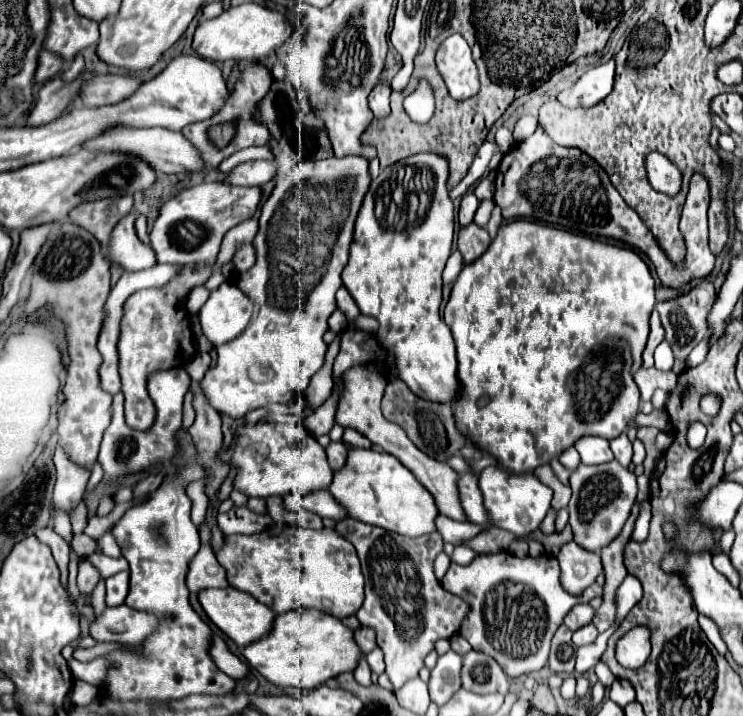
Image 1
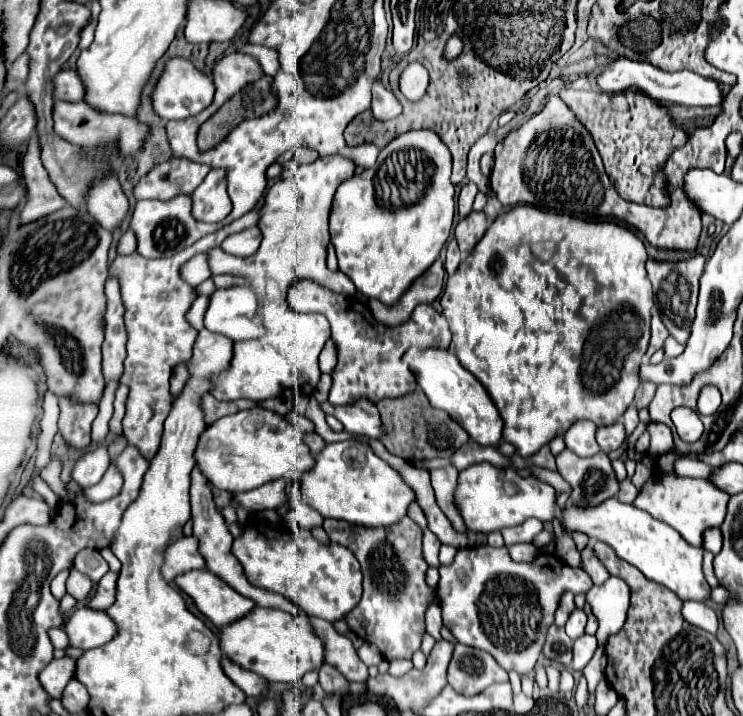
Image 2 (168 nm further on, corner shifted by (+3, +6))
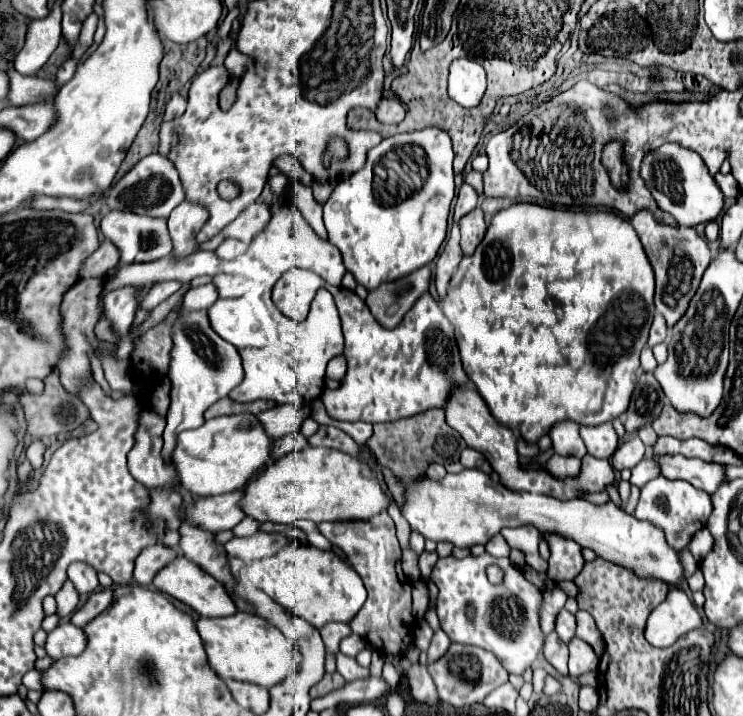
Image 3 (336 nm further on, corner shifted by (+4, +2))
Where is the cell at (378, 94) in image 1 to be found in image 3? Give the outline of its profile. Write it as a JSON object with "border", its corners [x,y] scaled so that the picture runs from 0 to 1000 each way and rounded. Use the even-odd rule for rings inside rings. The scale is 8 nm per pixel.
{"border":[[[513,135],[505,158],[513,172],[540,172],[545,163],[545,149],[529,135]]]}

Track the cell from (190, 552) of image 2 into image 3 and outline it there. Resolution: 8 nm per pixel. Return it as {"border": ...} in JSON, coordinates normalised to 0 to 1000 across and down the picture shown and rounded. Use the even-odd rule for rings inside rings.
{"border":[[[209,758],[209,761],[195,764],[190,770],[190,775],[182,781],[179,811],[187,817],[203,817],[209,803],[236,781],[238,781],[238,770],[233,764],[219,761],[219,758]]]}

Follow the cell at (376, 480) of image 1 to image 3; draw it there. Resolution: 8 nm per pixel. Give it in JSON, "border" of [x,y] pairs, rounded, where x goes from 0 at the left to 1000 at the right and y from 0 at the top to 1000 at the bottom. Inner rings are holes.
{"border":[[[413,624],[384,635],[354,655],[330,680],[327,711],[351,730],[367,728],[394,733],[402,725],[424,730],[499,725],[513,714],[521,714],[526,700],[526,691],[510,680],[507,663],[489,644],[456,627]]]}

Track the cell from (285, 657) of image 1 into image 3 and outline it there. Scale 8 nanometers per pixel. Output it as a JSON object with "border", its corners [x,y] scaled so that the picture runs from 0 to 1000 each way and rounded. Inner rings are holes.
{"border":[[[319,856],[297,865],[268,865],[265,881],[273,892],[284,932],[297,948],[319,948],[351,959],[367,959],[384,951],[405,929],[405,915],[394,895],[370,873],[341,856]]]}

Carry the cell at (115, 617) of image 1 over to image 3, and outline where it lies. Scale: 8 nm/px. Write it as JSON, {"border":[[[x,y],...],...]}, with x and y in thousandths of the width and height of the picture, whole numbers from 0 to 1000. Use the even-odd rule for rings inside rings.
{"border":[[[82,867],[71,884],[63,887],[63,915],[71,920],[93,918],[93,915],[109,915],[117,904],[117,887],[109,876],[98,873],[96,867]]]}

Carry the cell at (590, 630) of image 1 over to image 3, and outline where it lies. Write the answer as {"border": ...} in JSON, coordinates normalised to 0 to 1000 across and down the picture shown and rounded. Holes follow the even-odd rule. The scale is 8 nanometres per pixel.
{"border":[[[758,851],[758,853],[750,859],[750,870],[747,870],[747,881],[752,884],[755,895],[766,898],[766,895],[774,890],[774,876],[777,876],[774,859],[766,856],[763,851]]]}

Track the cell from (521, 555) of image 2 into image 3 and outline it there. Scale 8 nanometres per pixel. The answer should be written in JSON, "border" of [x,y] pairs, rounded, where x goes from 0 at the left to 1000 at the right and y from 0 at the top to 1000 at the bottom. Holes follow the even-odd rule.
{"border":[[[666,747],[655,761],[653,761],[653,770],[666,775],[666,778],[685,778],[688,772],[688,764],[682,761],[682,756],[677,753],[677,747]]]}

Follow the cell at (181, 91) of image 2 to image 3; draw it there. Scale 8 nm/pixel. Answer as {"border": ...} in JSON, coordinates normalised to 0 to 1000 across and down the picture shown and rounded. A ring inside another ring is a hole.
{"border":[[[236,130],[230,138],[227,138],[227,144],[225,144],[225,149],[222,149],[222,169],[230,169],[230,166],[236,166],[236,163],[244,163],[246,158],[249,158],[249,152],[252,152],[252,138],[249,135],[244,135],[241,130]]]}

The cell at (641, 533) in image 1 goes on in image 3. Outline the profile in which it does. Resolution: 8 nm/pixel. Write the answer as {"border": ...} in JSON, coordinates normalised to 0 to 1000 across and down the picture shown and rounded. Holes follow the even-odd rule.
{"border":[[[884,666],[863,683],[863,697],[860,697],[860,705],[852,719],[857,725],[871,725],[871,728],[882,730],[884,736],[892,736],[892,742],[900,750],[898,756],[906,764],[911,758],[919,758],[919,753],[922,753],[922,770],[925,770],[930,750],[952,733],[952,725],[957,722],[957,716],[960,716],[960,703],[952,689],[935,683],[925,672],[903,672],[903,669]]]}

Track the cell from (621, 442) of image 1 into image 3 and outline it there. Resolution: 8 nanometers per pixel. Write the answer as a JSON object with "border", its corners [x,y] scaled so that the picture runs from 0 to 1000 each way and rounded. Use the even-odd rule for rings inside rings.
{"border":[[[812,591],[806,596],[782,596],[782,610],[790,622],[793,635],[822,641],[828,627],[833,624],[833,610],[822,591]]]}

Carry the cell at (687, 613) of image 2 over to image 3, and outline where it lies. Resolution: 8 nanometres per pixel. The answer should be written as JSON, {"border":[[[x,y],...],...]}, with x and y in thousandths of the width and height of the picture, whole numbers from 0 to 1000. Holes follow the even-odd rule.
{"border":[[[903,823],[895,842],[873,859],[868,890],[882,904],[900,904],[917,887],[941,876],[946,876],[946,862],[933,839],[917,823]]]}

